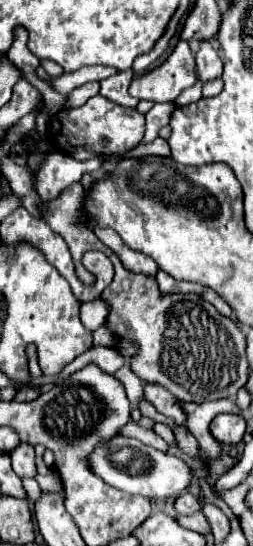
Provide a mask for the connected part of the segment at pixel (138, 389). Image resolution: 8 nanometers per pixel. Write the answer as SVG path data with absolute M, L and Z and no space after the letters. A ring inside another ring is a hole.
M130 362L112 375L123 384L132 409L138 408L139 401L144 400L143 386L141 379L132 372Z

